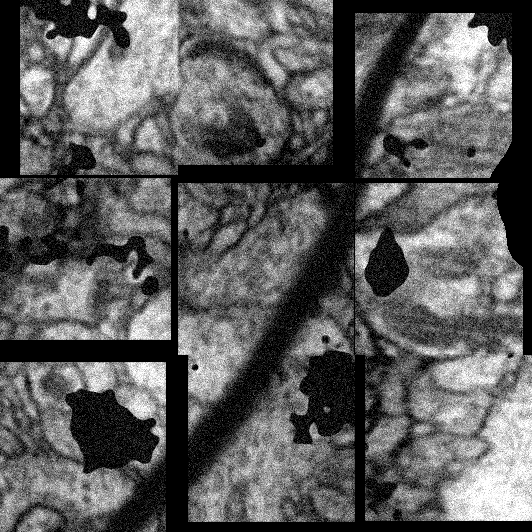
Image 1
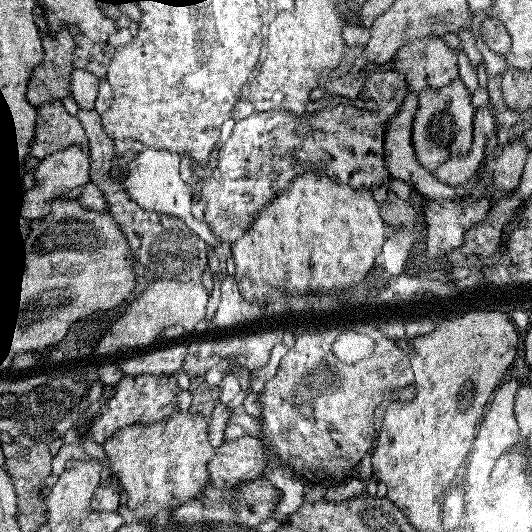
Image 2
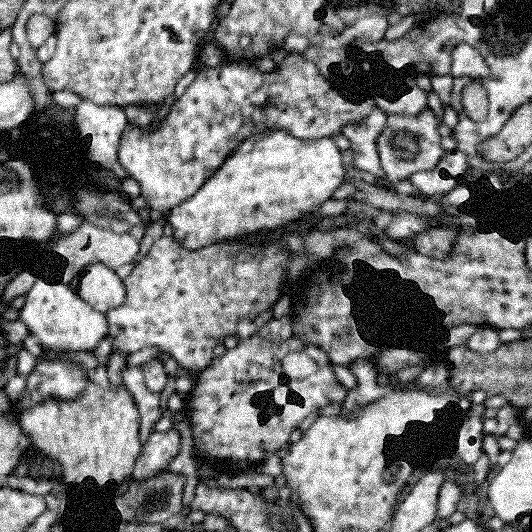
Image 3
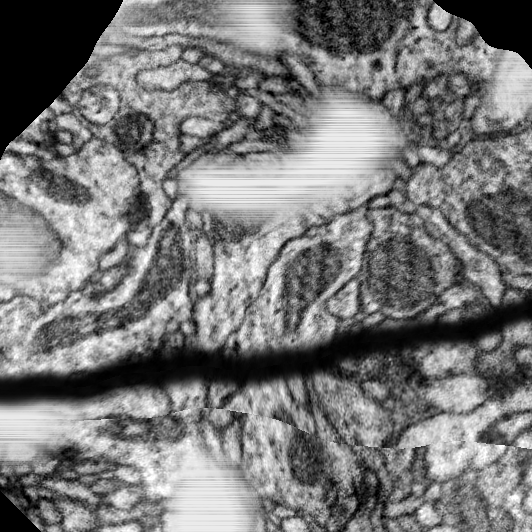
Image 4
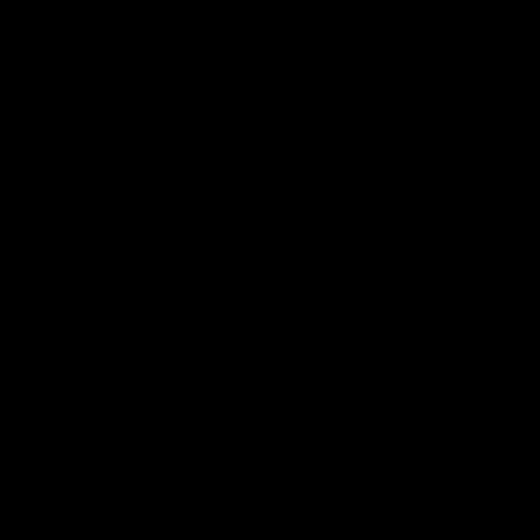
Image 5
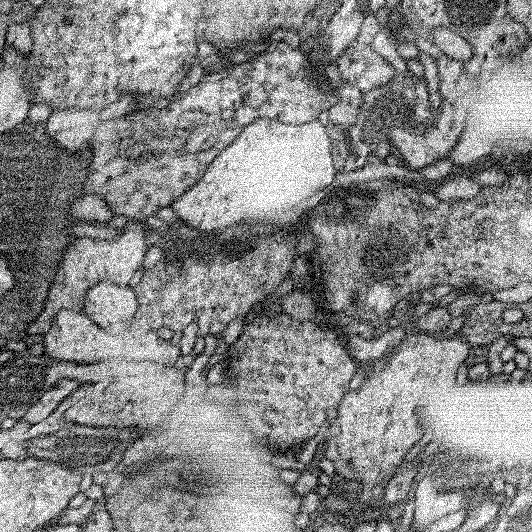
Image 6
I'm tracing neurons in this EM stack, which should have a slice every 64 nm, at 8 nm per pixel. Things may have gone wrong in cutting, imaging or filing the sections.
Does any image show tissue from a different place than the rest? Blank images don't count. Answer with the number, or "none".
4

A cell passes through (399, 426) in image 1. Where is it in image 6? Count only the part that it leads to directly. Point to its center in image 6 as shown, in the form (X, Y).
(18, 36)

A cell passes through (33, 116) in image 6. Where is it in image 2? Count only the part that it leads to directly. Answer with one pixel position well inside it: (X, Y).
(122, 146)

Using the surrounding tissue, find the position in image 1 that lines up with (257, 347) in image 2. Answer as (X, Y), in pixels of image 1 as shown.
(304, 210)

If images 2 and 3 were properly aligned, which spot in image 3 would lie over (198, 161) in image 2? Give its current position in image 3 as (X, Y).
(145, 131)

